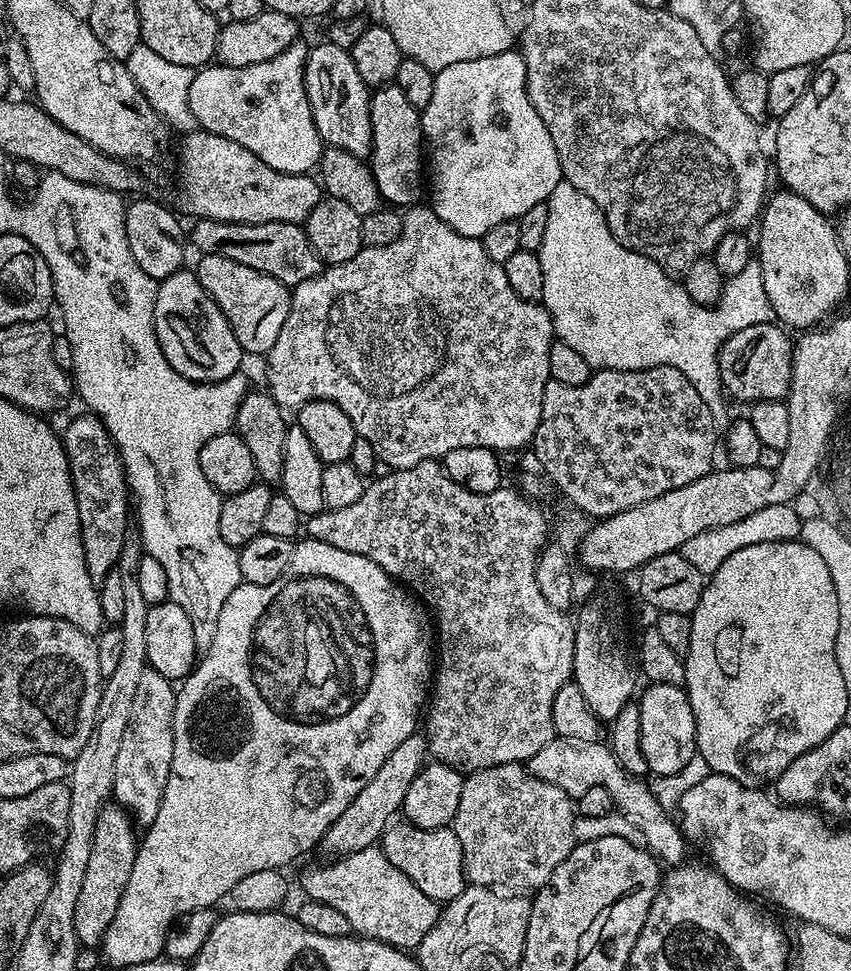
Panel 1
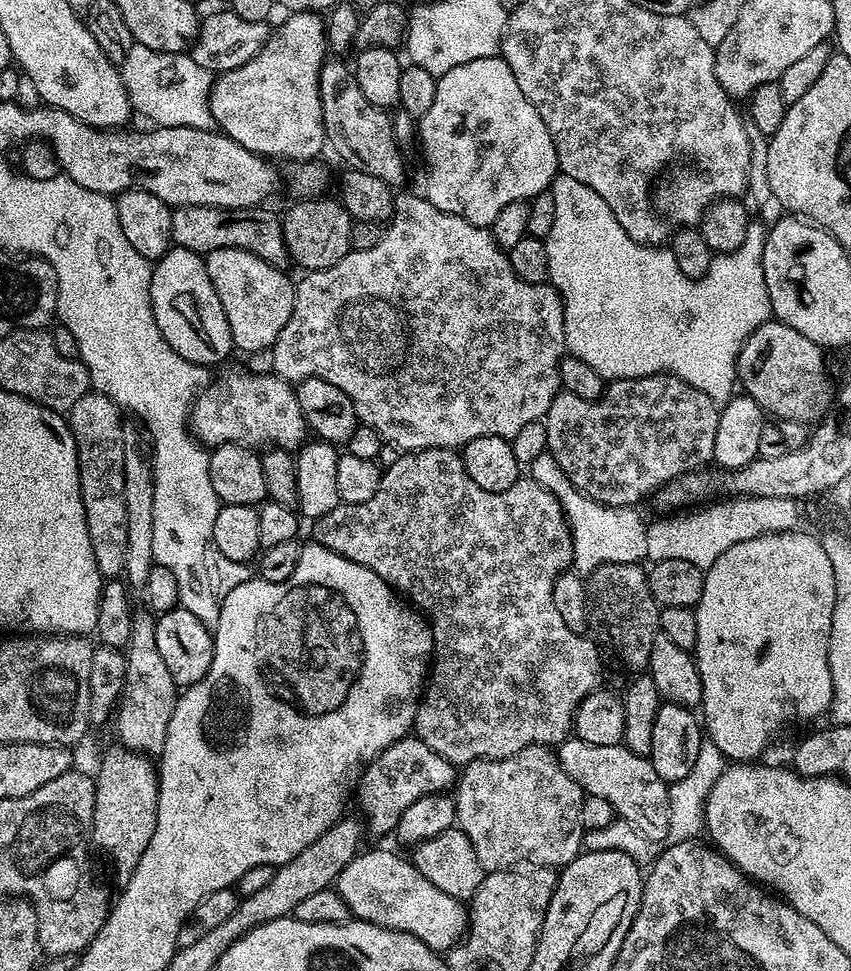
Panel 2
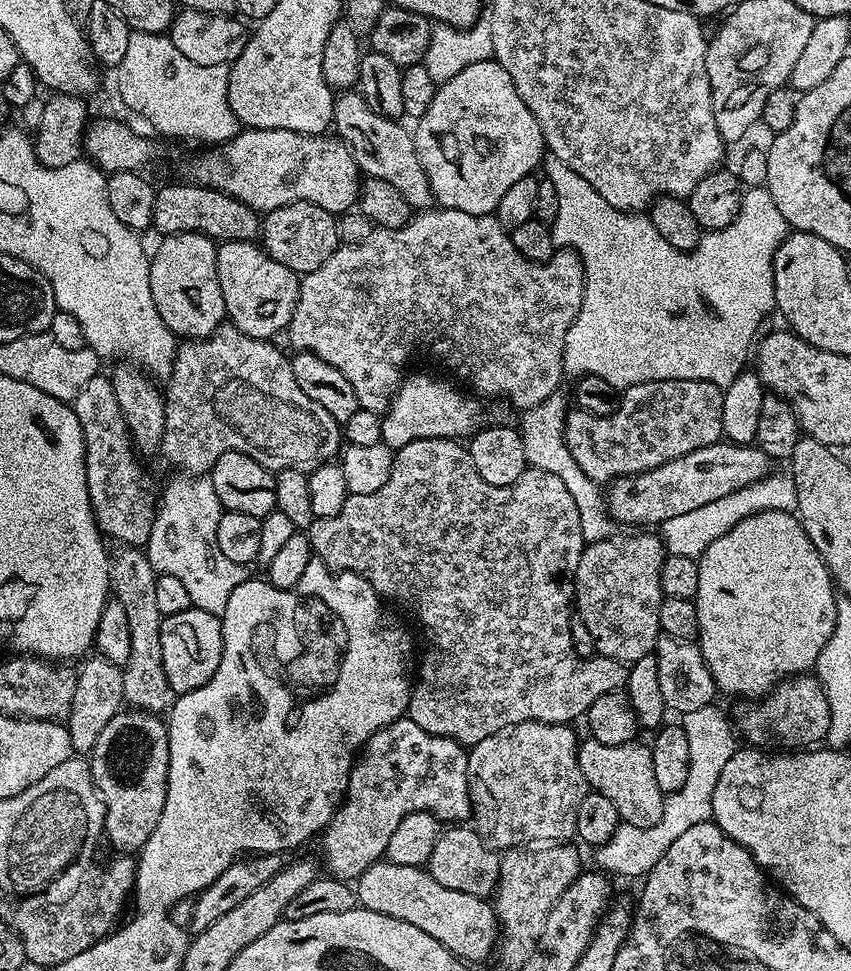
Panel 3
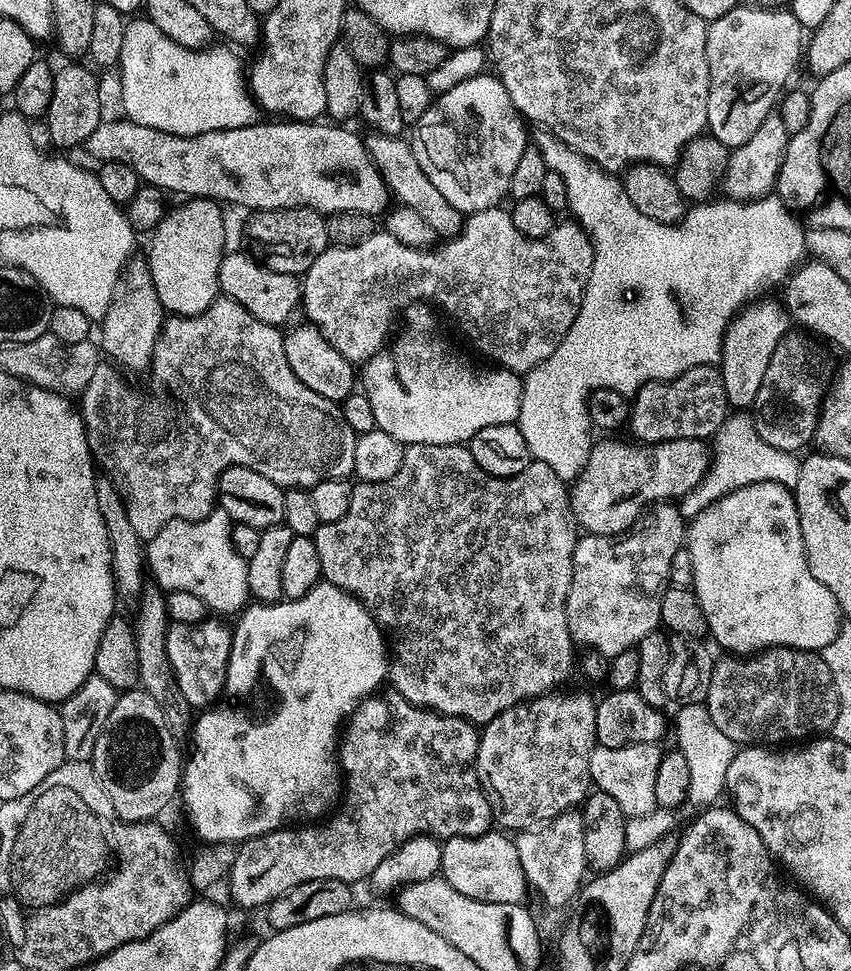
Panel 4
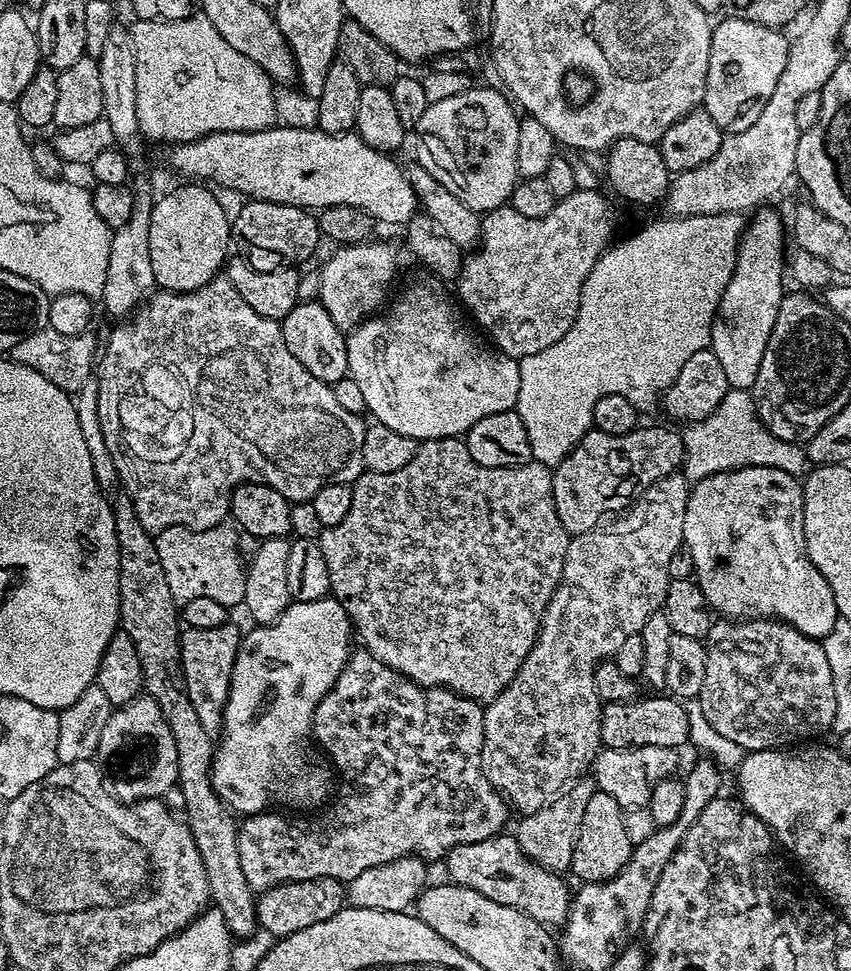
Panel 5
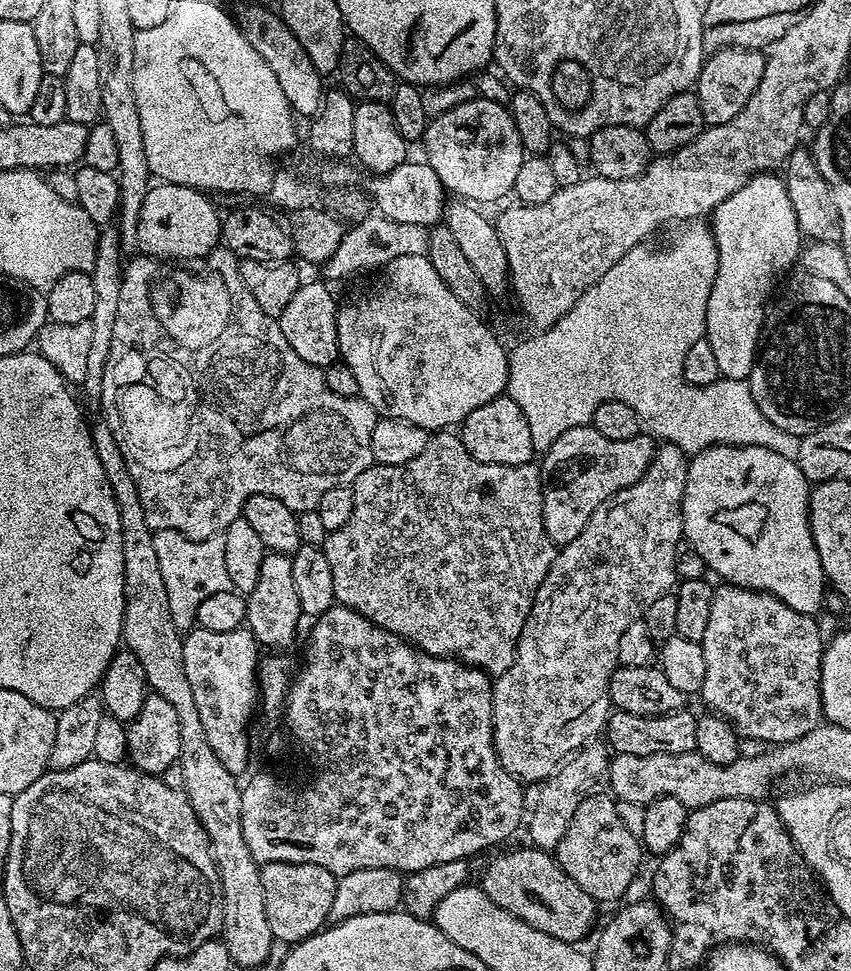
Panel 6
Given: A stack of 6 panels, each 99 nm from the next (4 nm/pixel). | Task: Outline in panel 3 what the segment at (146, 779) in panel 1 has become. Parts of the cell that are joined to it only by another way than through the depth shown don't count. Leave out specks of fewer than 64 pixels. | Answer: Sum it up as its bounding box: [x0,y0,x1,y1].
[110,546,174,714]

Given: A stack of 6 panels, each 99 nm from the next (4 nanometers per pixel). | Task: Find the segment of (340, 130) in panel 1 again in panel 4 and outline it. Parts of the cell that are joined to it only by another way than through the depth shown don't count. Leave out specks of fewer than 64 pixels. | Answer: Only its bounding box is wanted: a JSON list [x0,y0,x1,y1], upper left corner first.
[366,131,465,238]

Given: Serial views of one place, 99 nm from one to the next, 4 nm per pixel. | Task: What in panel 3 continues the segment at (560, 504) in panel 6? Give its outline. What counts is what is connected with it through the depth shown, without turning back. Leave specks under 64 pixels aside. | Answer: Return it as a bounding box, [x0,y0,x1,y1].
[607,442,770,525]

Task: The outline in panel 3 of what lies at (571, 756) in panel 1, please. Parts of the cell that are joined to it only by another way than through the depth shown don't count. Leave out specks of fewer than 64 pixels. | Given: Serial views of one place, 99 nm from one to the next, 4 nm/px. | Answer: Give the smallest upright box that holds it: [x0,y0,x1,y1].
[577,738,666,828]

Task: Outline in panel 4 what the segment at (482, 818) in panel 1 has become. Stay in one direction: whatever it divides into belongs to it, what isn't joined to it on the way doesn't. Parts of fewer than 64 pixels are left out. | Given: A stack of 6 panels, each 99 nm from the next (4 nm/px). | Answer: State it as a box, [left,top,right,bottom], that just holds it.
[476,692,597,834]

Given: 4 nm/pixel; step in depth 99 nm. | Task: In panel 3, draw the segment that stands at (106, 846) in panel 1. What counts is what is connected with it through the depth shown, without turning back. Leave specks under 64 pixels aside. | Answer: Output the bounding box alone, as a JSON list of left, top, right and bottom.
[90,710,170,854]

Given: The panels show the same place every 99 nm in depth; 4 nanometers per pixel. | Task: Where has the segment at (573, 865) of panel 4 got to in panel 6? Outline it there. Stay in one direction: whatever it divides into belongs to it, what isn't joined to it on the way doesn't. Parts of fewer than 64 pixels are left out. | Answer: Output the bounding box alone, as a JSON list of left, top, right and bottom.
[526,742,611,850]

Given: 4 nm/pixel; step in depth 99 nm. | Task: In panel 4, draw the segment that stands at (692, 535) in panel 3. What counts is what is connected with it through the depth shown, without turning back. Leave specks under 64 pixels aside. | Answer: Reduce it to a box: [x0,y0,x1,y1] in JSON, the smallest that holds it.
[679,415,800,518]

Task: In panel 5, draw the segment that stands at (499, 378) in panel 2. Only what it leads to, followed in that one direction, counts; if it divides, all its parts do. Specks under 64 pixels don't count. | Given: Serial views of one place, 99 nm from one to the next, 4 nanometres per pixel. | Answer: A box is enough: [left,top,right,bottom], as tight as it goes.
[318,188,613,358]

